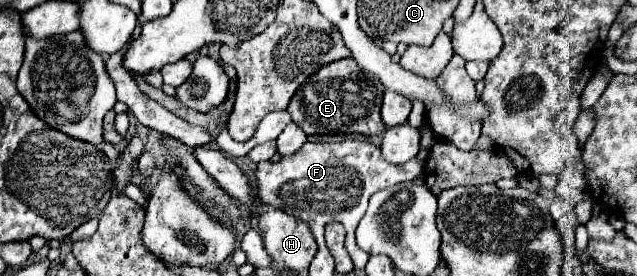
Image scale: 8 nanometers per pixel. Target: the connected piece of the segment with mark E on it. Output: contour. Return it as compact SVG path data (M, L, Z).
M354 57L334 61L308 77L290 99L288 113L306 135L346 135L358 133L366 137L380 135L386 125L380 117L384 85L380 79L358 67Z

